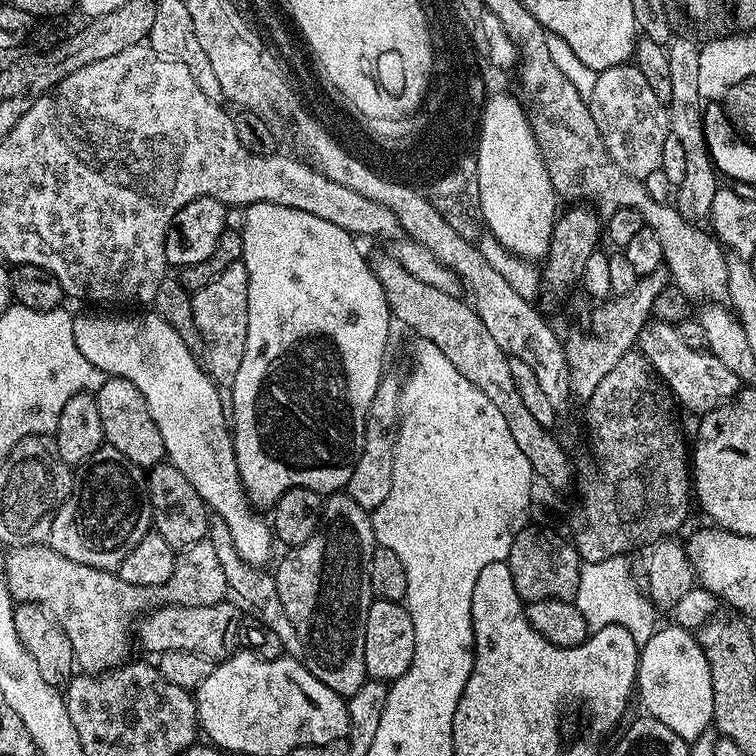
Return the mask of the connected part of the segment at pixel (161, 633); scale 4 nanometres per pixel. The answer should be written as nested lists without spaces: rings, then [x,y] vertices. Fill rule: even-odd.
[[[221,602],[214,606],[182,606],[161,604],[139,617],[134,636],[148,652],[197,652],[213,662],[219,662],[232,655],[238,648],[238,625],[242,613],[235,604]]]

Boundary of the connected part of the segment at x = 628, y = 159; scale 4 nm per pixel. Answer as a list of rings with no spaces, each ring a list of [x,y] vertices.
[[[635,63],[599,69],[586,103],[610,158],[614,158],[614,162],[618,162],[626,174],[645,181],[648,175],[660,170],[662,146],[666,146],[666,138],[670,134],[668,110],[665,101],[654,94]]]

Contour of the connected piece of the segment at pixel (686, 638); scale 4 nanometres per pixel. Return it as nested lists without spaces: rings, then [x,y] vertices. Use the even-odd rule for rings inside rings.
[[[669,624],[668,627],[659,627],[641,647],[639,656],[639,670],[636,672],[636,692],[638,700],[645,707],[645,713],[670,727],[674,733],[688,743],[692,743],[704,732],[709,731],[713,718],[713,683],[710,679],[710,666],[702,652],[700,643],[695,635],[686,628]]]

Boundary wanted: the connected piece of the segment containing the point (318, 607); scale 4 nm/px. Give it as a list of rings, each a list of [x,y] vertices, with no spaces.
[[[332,494],[323,501],[320,509],[320,524],[316,527],[315,534],[295,550],[285,551],[288,553],[281,558],[280,565],[274,568],[276,585],[278,586],[278,598],[282,598],[282,610],[286,610],[287,616],[290,617],[290,622],[294,622],[294,630],[298,630],[298,638],[304,647],[302,662],[308,667],[310,674],[314,674],[314,678],[318,678],[318,682],[326,682],[326,686],[330,686],[330,690],[334,690],[339,696],[345,698],[349,698],[358,691],[368,676],[366,656],[364,654],[364,635],[366,634],[366,614],[374,599],[370,578],[368,577],[368,563],[370,562],[372,549],[375,547],[377,547],[376,536],[372,533],[372,517],[369,509],[358,506],[358,502],[354,502],[354,498],[350,498],[347,494]]]

